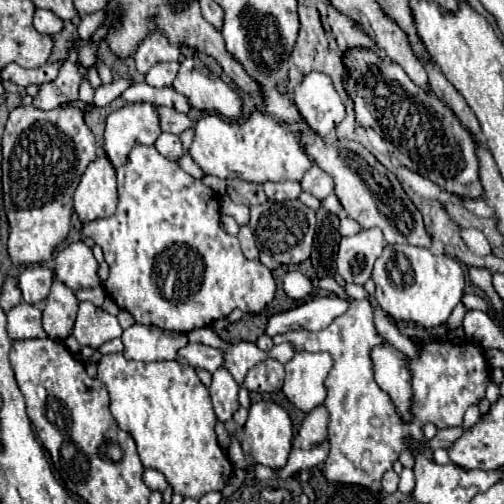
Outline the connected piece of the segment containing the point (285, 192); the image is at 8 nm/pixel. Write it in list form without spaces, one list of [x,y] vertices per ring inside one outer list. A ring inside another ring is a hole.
[[[284,180],[284,182],[264,182],[264,192],[266,192],[266,196],[268,196],[270,200],[284,202],[284,200],[298,198],[298,194],[300,194],[302,190],[300,190],[300,184],[298,184],[298,182]]]

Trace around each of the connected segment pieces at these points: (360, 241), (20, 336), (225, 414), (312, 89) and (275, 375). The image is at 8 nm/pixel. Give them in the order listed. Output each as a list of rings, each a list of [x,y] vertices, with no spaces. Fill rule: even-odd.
[[[380,228],[360,230],[356,236],[342,238],[336,256],[338,274],[350,284],[364,284],[370,278],[372,266],[382,254],[384,244]]]
[[[20,302],[8,314],[8,336],[12,340],[28,340],[28,338],[46,338],[42,330],[42,312],[38,306]]]
[[[220,368],[212,374],[210,398],[212,398],[218,420],[226,422],[238,410],[238,390],[240,390],[240,386],[232,378],[232,374],[228,374],[228,370]]]
[[[310,72],[302,78],[296,88],[294,104],[300,110],[304,124],[320,136],[330,134],[346,114],[330,78],[320,72]]]
[[[266,358],[248,372],[244,386],[250,392],[274,392],[282,388],[282,380],[284,380],[284,366],[274,358]]]

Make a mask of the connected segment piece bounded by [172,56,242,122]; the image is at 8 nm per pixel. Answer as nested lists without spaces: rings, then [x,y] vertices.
[[[196,56],[182,60],[172,88],[188,96],[196,110],[220,114],[234,122],[242,120],[242,96],[220,76],[212,74]]]

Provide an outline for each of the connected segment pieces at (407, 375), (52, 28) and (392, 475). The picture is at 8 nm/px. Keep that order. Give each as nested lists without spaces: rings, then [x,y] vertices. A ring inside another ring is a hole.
[[[382,342],[372,348],[370,358],[376,384],[392,398],[402,422],[412,422],[412,370],[408,356],[394,344]]]
[[[36,10],[34,14],[34,28],[40,34],[60,34],[64,30],[64,20],[60,16],[56,16],[52,10]]]
[[[388,470],[388,472],[384,474],[384,478],[382,478],[382,488],[384,488],[388,494],[392,494],[392,492],[398,490],[398,480],[400,480],[400,476],[398,476],[394,470]]]

